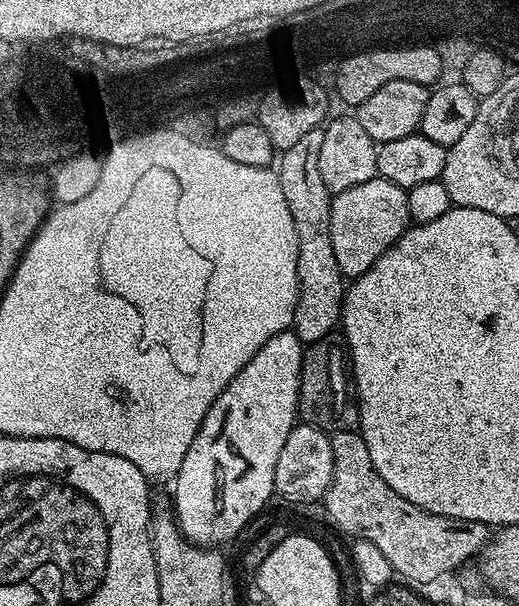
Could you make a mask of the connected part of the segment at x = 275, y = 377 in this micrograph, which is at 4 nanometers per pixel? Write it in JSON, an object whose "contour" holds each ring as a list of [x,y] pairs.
{"contour":[[[294,331],[278,333],[269,339],[245,363],[245,367],[217,397],[213,407],[205,415],[185,459],[177,471],[175,488],[175,509],[173,516],[179,522],[179,529],[192,545],[219,547],[222,541],[231,541],[263,508],[275,493],[275,472],[281,447],[289,439],[289,431],[295,428],[299,415],[299,384],[301,363],[305,346]]]}

